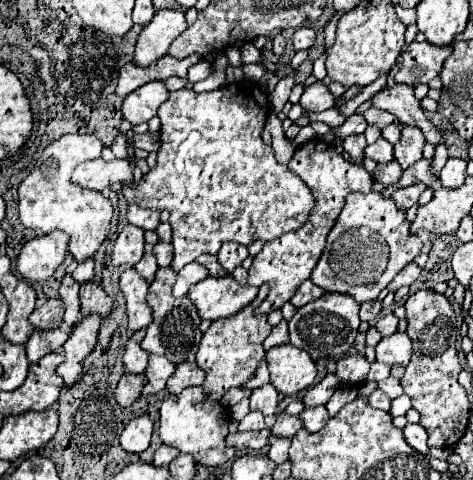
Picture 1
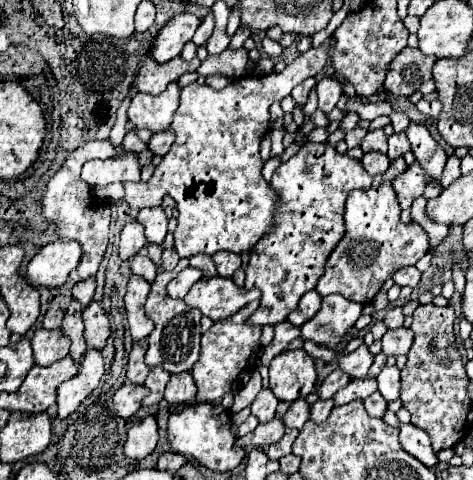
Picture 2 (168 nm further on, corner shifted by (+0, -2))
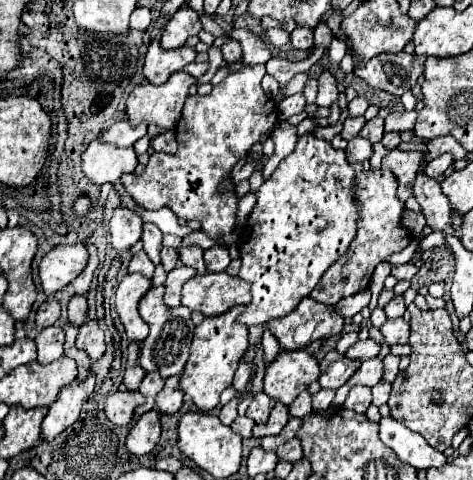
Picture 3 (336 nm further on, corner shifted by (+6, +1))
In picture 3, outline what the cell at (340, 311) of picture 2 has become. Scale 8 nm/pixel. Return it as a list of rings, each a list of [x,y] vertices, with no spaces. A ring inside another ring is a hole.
[[[364,289],[362,293],[356,293],[356,295],[350,295],[350,297],[342,299],[342,301],[338,301],[334,305],[334,309],[338,313],[342,313],[346,319],[350,319],[356,313],[360,313],[364,307],[368,307],[368,303],[370,303],[370,289]]]

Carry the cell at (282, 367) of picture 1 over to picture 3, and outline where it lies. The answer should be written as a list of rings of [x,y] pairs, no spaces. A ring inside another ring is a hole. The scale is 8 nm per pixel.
[[[306,349],[280,353],[266,369],[264,393],[274,401],[290,405],[318,375],[318,361]]]

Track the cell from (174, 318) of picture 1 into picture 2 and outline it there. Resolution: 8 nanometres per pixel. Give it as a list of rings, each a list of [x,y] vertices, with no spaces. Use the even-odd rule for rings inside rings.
[[[180,259],[178,266],[172,272],[158,272],[156,280],[152,282],[152,290],[148,294],[146,300],[146,314],[154,320],[154,330],[148,336],[148,352],[146,352],[146,364],[150,368],[154,366],[162,366],[164,370],[168,370],[170,374],[178,374],[184,370],[190,370],[194,366],[194,362],[198,360],[198,352],[200,352],[200,318],[202,314],[196,310],[190,310],[186,306],[184,300],[174,300],[168,296],[166,286],[168,282],[180,272],[189,266],[189,260]]]

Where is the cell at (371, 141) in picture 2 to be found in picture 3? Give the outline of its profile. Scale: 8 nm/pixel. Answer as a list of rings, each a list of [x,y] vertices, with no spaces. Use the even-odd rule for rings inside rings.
[[[380,117],[370,119],[370,121],[364,125],[364,129],[360,131],[360,135],[366,137],[366,139],[370,139],[372,143],[382,141],[382,135],[384,135],[384,121],[382,121]]]

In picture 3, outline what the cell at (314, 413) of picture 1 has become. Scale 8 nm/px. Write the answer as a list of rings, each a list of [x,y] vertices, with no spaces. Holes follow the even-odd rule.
[[[320,389],[314,397],[312,397],[312,405],[314,405],[314,411],[320,411],[320,409],[328,409],[332,399],[334,399],[334,393],[332,389]]]

